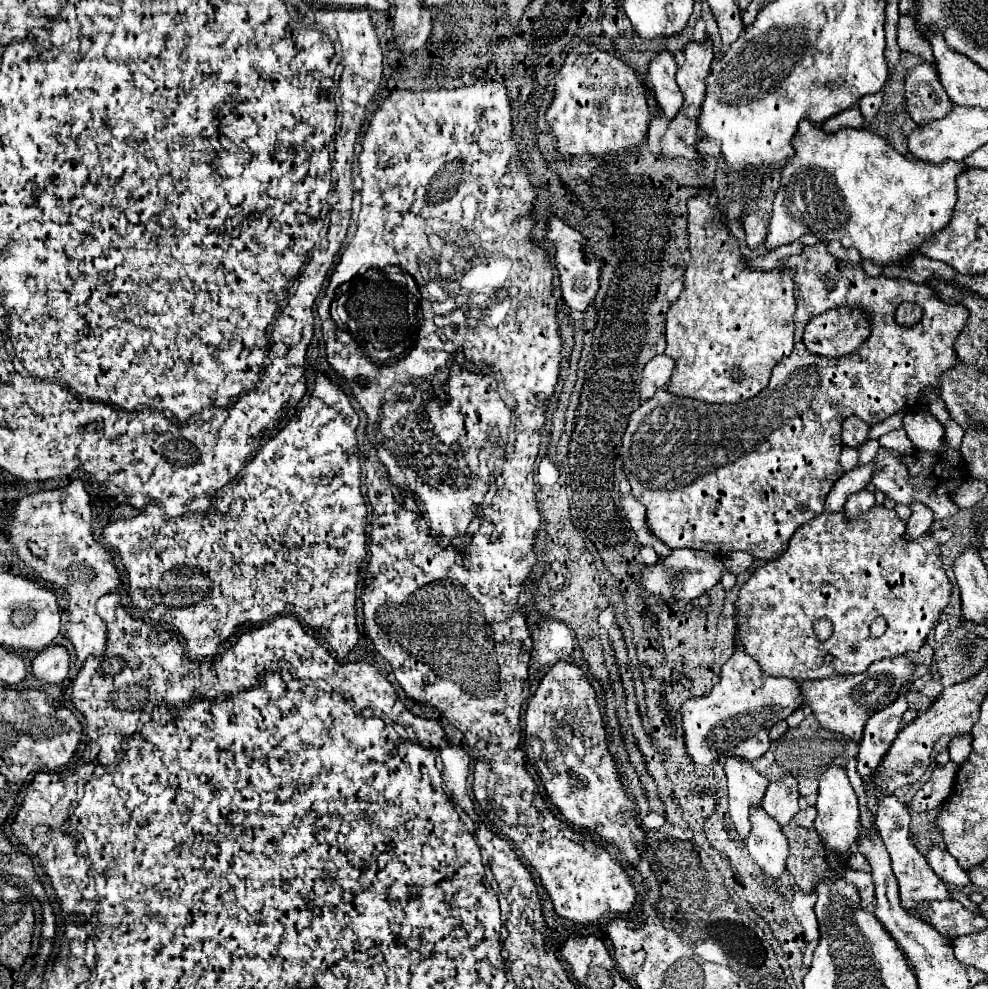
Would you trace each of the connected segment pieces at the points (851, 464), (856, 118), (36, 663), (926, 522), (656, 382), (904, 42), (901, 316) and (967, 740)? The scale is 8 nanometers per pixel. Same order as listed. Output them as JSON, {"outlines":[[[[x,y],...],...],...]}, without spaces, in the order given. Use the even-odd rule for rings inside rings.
{"outlines":[[[[844,446],[844,452],[840,454],[840,464],[844,470],[854,470],[858,466],[858,450]]],[[[854,106],[854,108],[848,108],[846,112],[840,112],[838,116],[830,118],[822,126],[826,132],[836,132],[840,128],[860,128],[862,124],[864,124],[864,116],[860,114],[858,106]]],[[[48,646],[32,660],[32,670],[38,680],[62,682],[68,678],[70,654],[64,646]]],[[[914,502],[911,506],[912,514],[906,524],[906,538],[912,540],[912,538],[918,538],[922,536],[934,522],[934,514],[932,510],[928,510],[924,504],[920,502]]],[[[666,354],[654,356],[654,360],[648,362],[644,368],[644,378],[640,384],[642,400],[652,398],[658,388],[664,388],[670,382],[674,368],[676,368],[676,362],[670,356],[666,356]]],[[[900,16],[900,24],[898,24],[898,46],[900,46],[900,50],[906,50],[910,54],[916,54],[924,62],[928,62],[928,64],[932,64],[936,68],[932,46],[926,40],[926,36],[920,34],[920,30],[916,28],[916,20],[914,18]]],[[[904,302],[904,304],[896,310],[896,322],[898,322],[898,324],[904,324],[904,326],[916,324],[916,320],[920,320],[920,316],[922,316],[922,312],[920,312],[920,306],[916,306],[916,304]]],[[[958,734],[952,738],[948,748],[950,748],[950,758],[956,760],[956,764],[962,764],[972,750],[972,736],[970,734]]]]}

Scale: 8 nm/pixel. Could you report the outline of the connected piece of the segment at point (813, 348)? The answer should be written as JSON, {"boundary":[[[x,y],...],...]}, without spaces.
{"boundary":[[[840,306],[840,308],[832,308],[826,310],[824,314],[818,314],[816,318],[812,318],[806,324],[806,332],[804,332],[804,346],[808,348],[810,354],[818,354],[818,356],[826,356],[826,358],[838,358],[838,356],[846,356],[850,352],[854,352],[870,334],[870,320],[868,314],[858,308],[858,306]]]}

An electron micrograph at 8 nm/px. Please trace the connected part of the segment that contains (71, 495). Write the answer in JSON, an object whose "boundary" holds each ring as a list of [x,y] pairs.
{"boundary":[[[74,480],[60,490],[32,494],[32,560],[28,560],[28,564],[40,572],[43,580],[62,585],[70,594],[70,618],[66,630],[76,648],[78,664],[90,654],[104,654],[108,628],[96,614],[96,602],[120,584],[122,574],[116,568],[110,550],[98,544],[92,534],[90,496],[84,490],[82,480]]]}

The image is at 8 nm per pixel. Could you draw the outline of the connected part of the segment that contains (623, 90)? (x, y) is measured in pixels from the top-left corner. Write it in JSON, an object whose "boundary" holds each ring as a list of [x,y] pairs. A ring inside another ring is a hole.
{"boundary":[[[578,42],[556,76],[556,96],[546,112],[546,122],[558,140],[558,150],[582,156],[582,142],[592,142],[594,146],[584,156],[604,156],[642,144],[650,120],[663,113],[658,104],[648,104],[645,92],[648,89],[643,86],[628,64],[608,52],[600,52],[588,42]]]}

